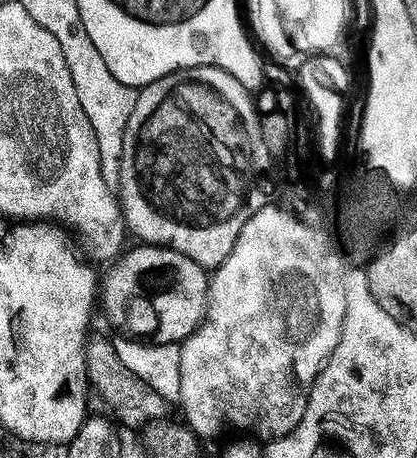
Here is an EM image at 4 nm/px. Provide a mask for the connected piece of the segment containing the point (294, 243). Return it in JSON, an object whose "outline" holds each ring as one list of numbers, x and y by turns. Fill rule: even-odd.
{"outline":[[274,205,262,207,245,225,226,261,214,268,209,279,207,316,204,317,203,324,190,337,183,340,179,348,181,361,177,365,179,377,177,394,179,394,179,403,183,406,182,418,200,440,208,441,207,439,214,437,215,419,224,419,225,422,232,423,239,433,250,433,263,441,280,439,283,435,288,435,297,425,297,421,301,421,311,386,321,373,321,369,327,364,327,358,333,353,341,337,341,325,345,317,345,273,348,268,343,264,338,249,331,244,330,237,325,232,318,231,319,229,318,226,303,223,290,210,282,211]]}

